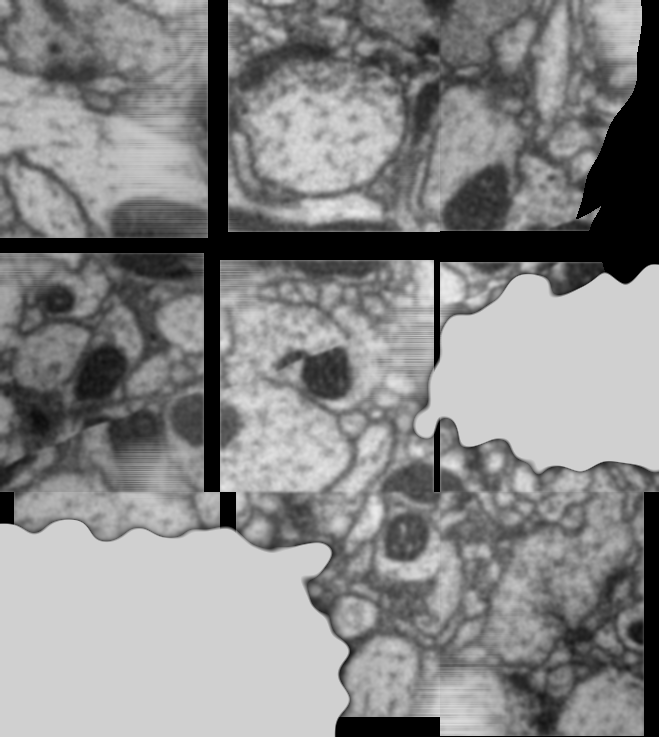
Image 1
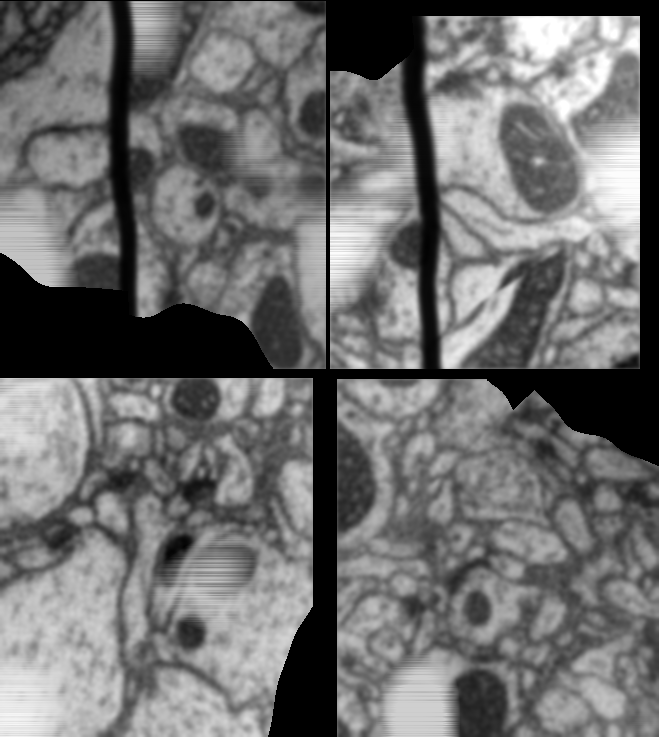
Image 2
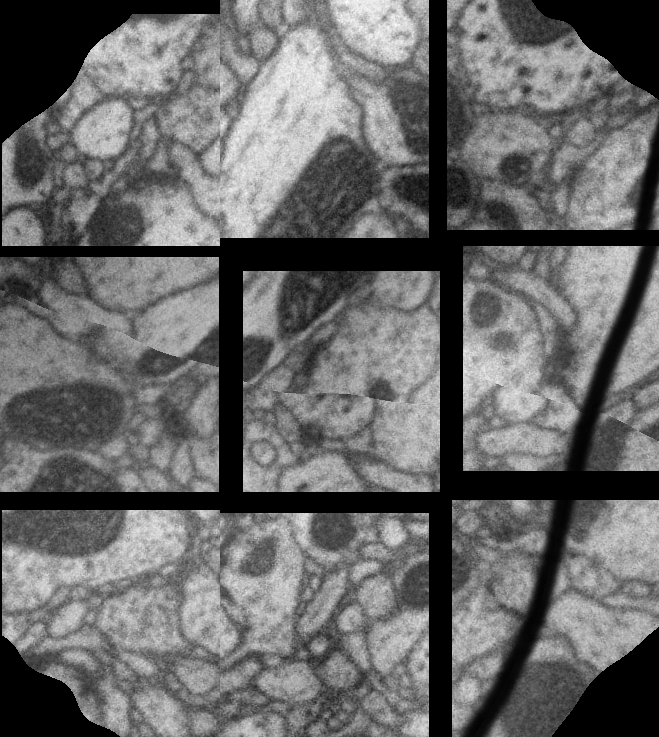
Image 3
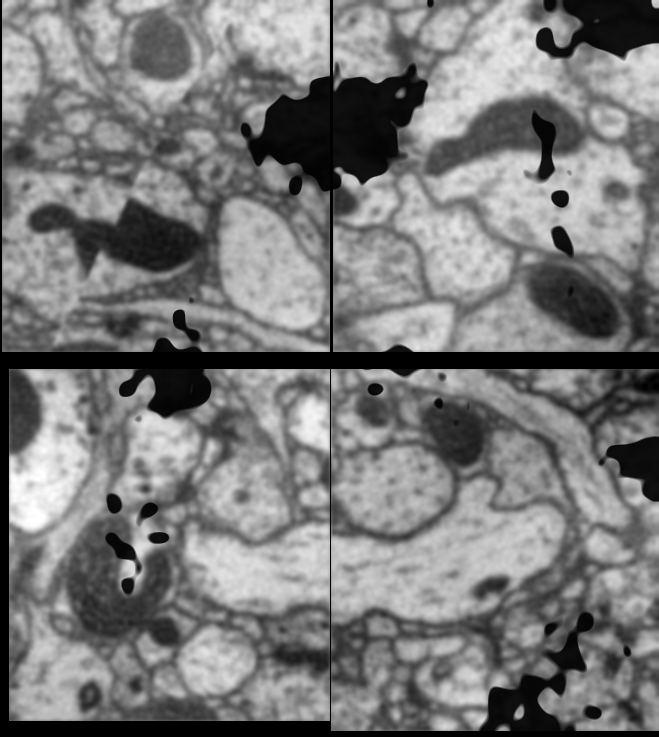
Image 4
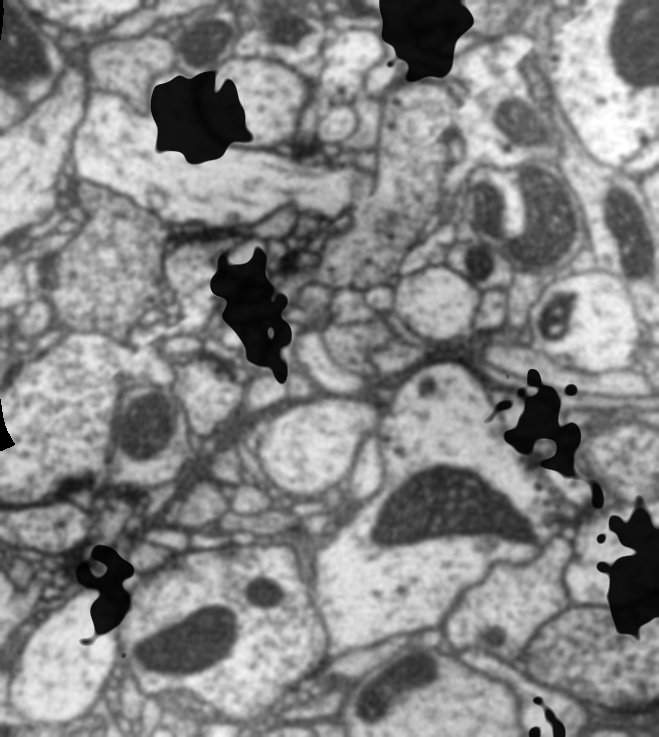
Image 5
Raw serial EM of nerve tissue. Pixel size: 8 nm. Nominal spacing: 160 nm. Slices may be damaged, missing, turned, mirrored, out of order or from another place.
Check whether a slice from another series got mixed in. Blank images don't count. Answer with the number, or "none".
none

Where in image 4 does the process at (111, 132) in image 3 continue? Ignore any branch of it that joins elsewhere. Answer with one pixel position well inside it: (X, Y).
(311, 420)

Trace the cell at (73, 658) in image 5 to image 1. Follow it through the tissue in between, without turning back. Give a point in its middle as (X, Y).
(609, 731)

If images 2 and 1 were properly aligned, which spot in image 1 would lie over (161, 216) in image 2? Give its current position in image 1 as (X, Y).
(28, 337)

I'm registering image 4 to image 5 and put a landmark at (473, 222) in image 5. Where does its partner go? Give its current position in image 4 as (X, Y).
(175, 579)

